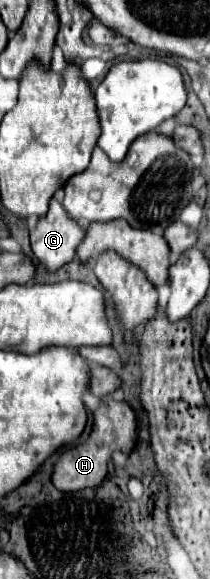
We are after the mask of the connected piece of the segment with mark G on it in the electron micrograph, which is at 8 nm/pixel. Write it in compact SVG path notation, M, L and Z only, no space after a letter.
M53 199L47 215L41 217L31 231L33 255L47 271L57 271L73 261L75 249L79 241L83 241L83 233L85 229L67 215L57 199Z

